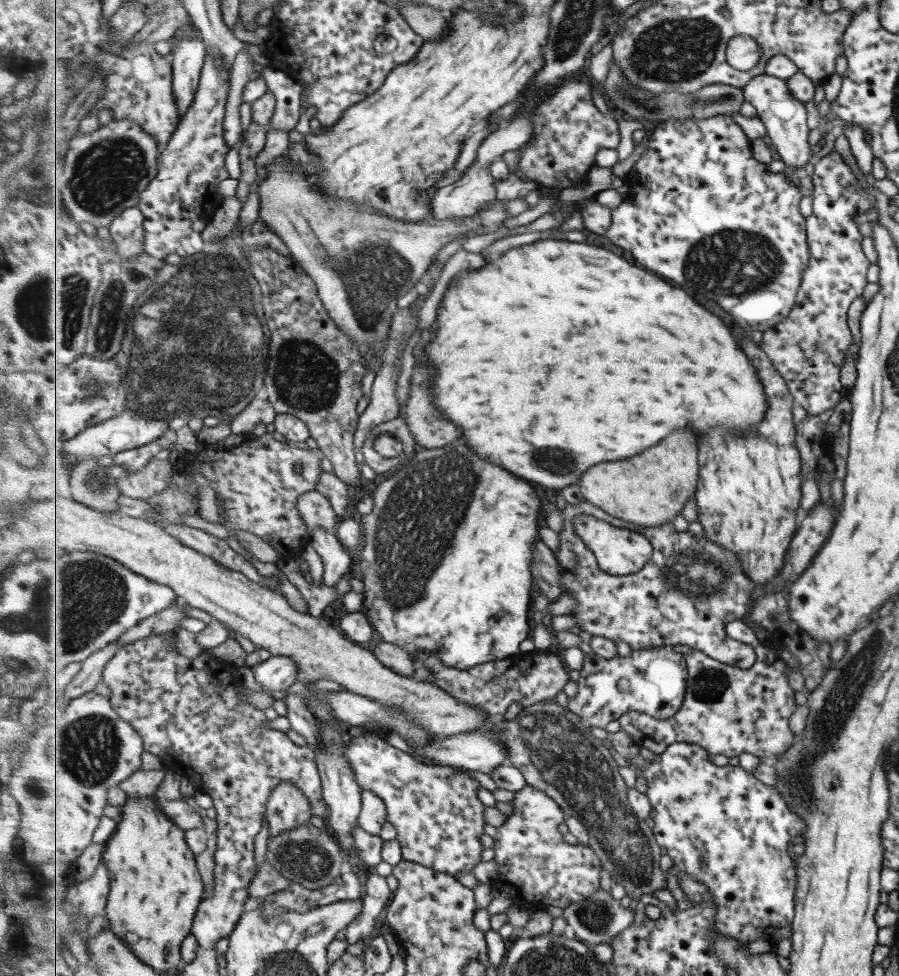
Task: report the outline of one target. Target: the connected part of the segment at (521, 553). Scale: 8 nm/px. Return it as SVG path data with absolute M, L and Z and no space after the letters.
M457 444L457 446L445 445L436 449L419 448L419 454L407 461L405 466L393 474L393 478L385 480L377 492L374 493L375 506L368 515L361 517L364 528L364 552L361 556L361 570L364 572L362 612L372 622L372 626L385 642L401 645L403 649L411 653L413 660L419 658L421 651L437 651L439 659L447 667L459 670L472 669L480 664L507 659L519 653L521 644L531 638L531 624L529 624L529 612L531 612L531 592L538 593L535 588L535 579L532 571L534 562L535 542L539 539L539 525L544 522L545 515L541 508L541 498L537 496L537 489L533 483L519 475L513 474L509 469L501 468L497 463L483 460L471 446Z

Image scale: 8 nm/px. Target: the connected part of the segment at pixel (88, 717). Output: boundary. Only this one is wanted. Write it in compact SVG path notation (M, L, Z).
M95 692L74 699L66 708L47 708L43 724L30 729L26 750L13 758L5 789L19 805L21 818L12 849L19 860L18 868L28 871L32 876L32 897L38 910L49 906L49 900L52 902L53 897L63 892L73 877L82 873L77 869L77 862L91 844L101 818L104 818L107 790L143 768L141 756L145 751L144 737L129 721L119 716L110 698Z

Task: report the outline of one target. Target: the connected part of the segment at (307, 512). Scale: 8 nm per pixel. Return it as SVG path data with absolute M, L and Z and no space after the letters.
M313 490L301 495L300 498L301 516L305 518L305 524L308 525L310 537L315 530L323 528L329 532L336 534L337 524L340 519L326 496L322 492Z

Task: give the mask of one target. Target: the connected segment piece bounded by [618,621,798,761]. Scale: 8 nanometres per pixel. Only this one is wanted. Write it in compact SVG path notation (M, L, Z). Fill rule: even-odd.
M735 621L728 625L727 632L734 639L753 645L756 663L749 670L743 670L723 664L697 649L685 653L688 691L681 710L671 719L658 719L649 713L631 711L618 720L621 730L633 735L637 746L658 755L675 742L688 741L701 745L709 753L723 754L728 758L751 753L767 761L783 755L793 745L795 735L789 728L789 718L798 705L795 702L796 691L788 682L787 664L777 653L763 646L757 632L747 624Z

